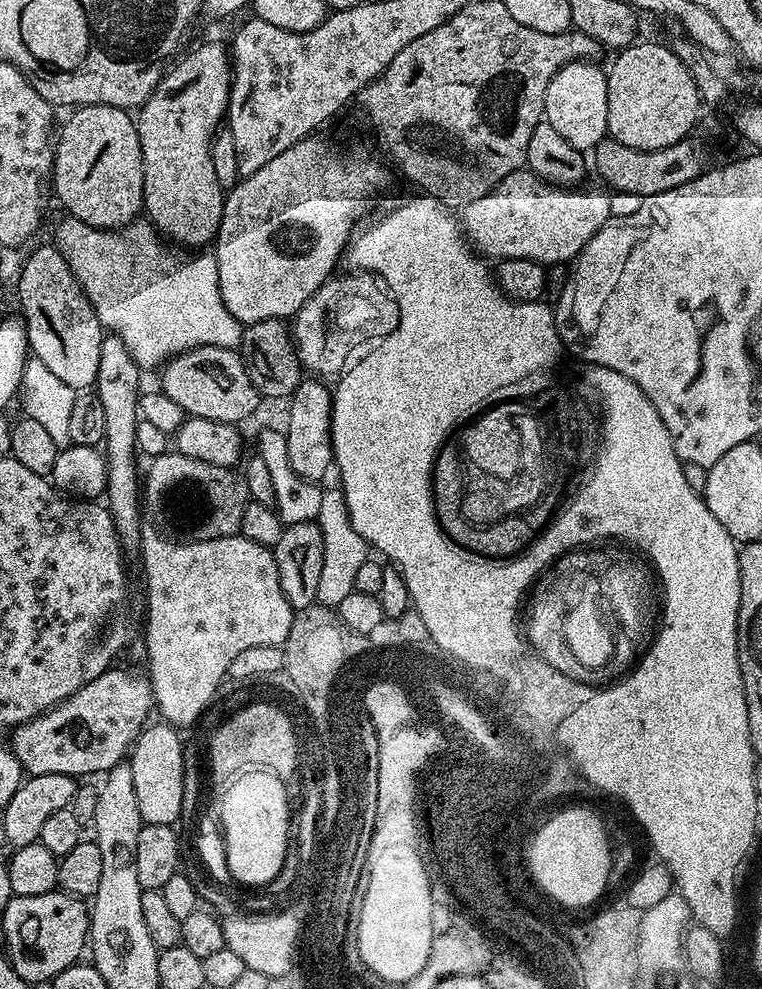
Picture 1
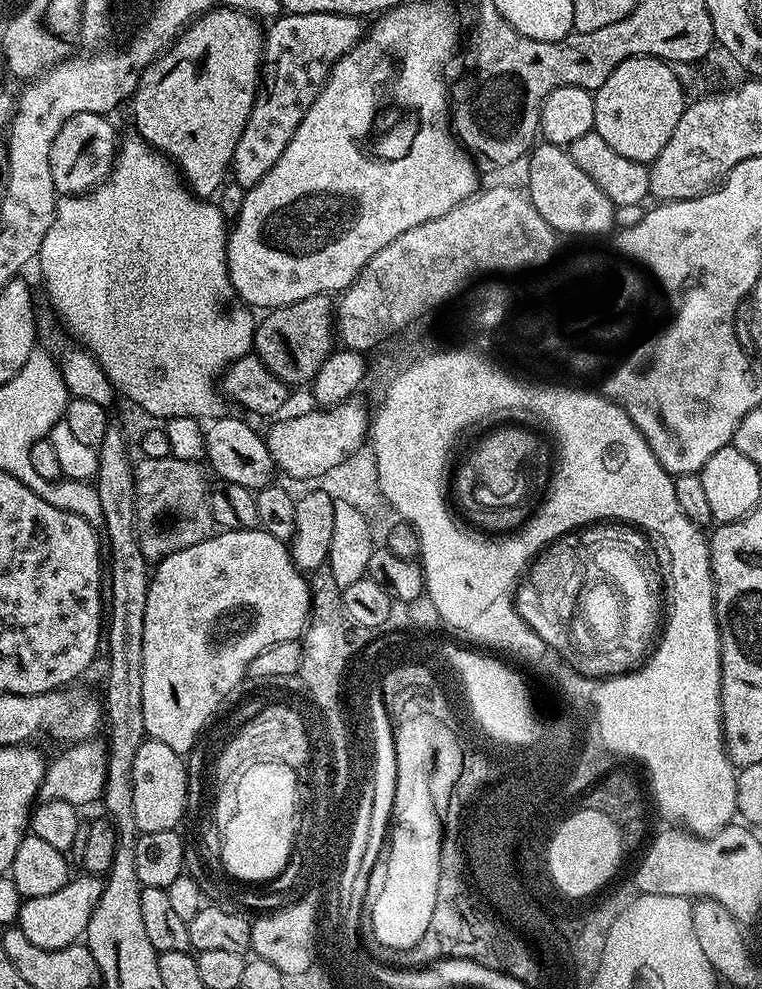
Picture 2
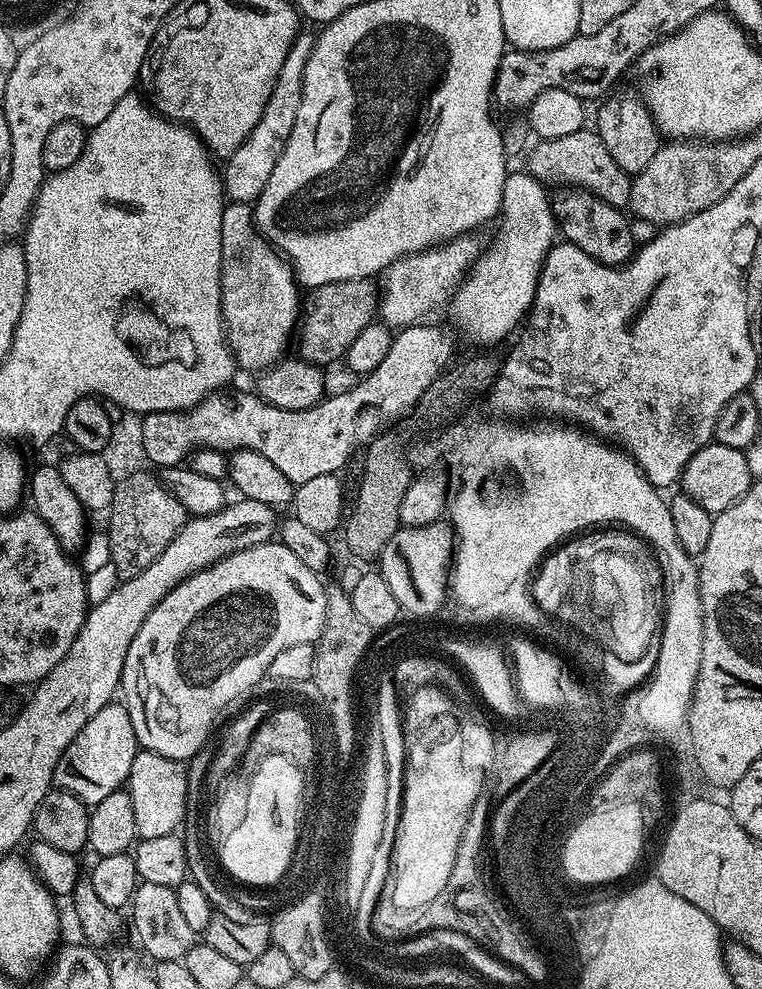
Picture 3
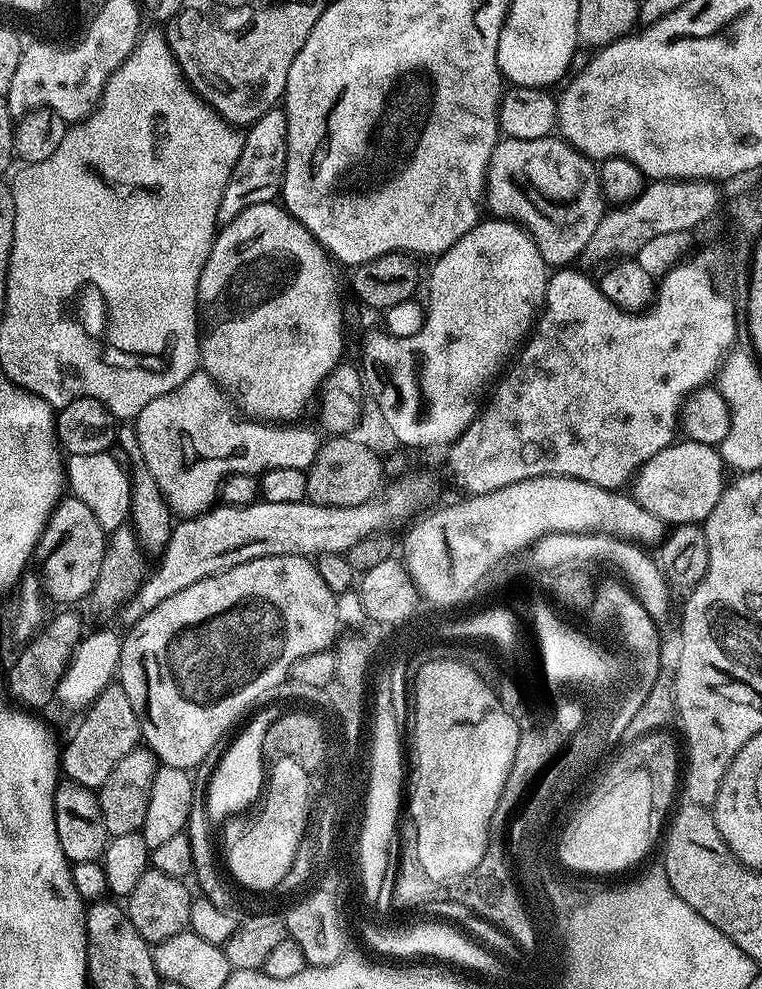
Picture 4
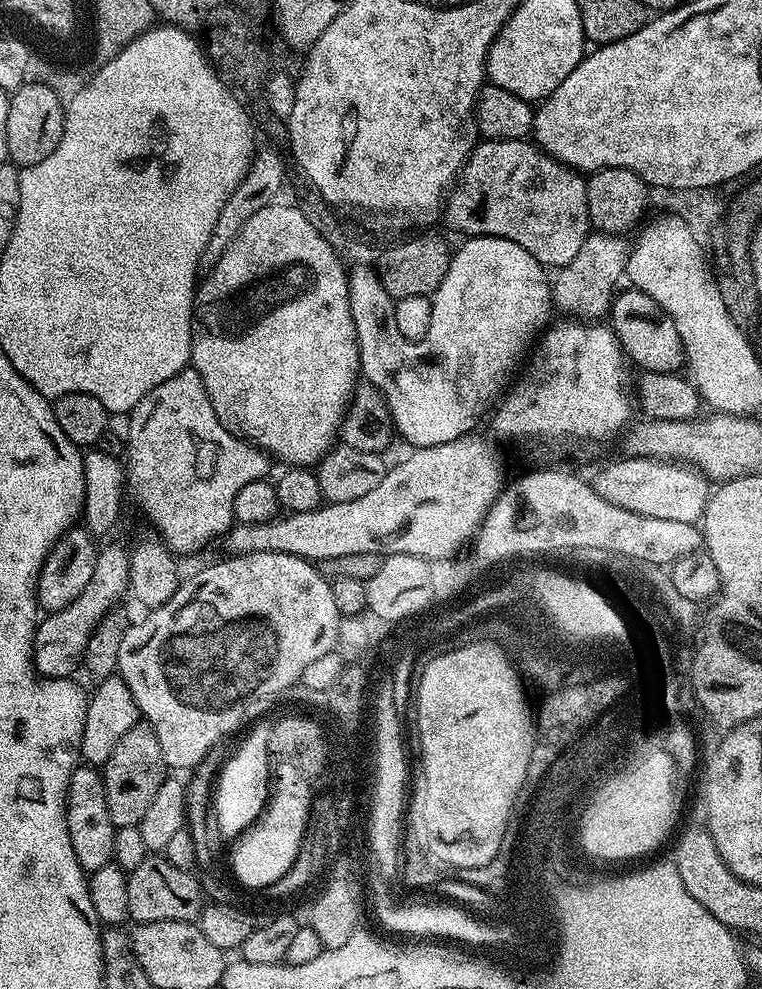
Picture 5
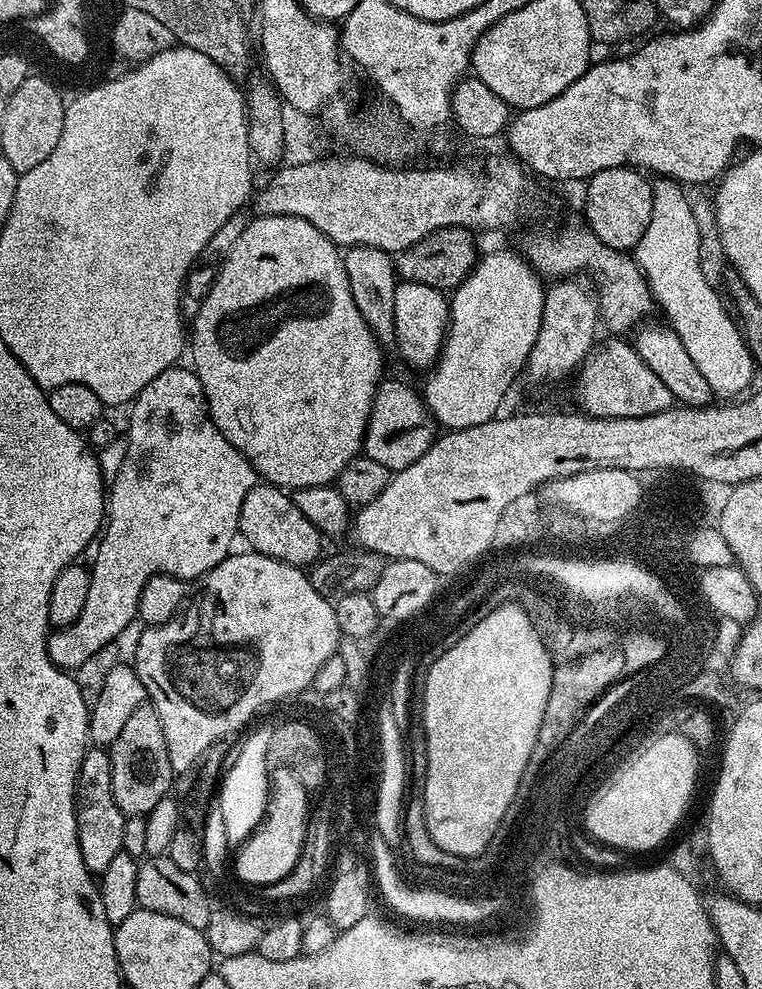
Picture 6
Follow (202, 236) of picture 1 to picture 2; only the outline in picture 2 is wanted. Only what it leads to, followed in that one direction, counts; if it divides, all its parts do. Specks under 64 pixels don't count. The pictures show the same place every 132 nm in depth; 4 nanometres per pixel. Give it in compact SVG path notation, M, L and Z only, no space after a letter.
M217 6L211 12L205 12L204 15L197 16L187 28L181 31L179 37L172 41L172 47L167 49L153 63L152 67L145 68L140 74L140 82L136 86L136 91L132 93L130 101L132 116L136 119L135 135L139 136L141 140L145 140L150 147L155 148L157 152L163 154L171 163L176 165L184 183L187 184L193 196L201 198L215 197L226 183L226 173L231 169L234 150L238 146L238 138L242 138L242 130L246 130L246 122L250 118L250 110L256 101L256 93L260 83L260 61L263 54L264 32L262 31L261 21L255 15L248 15L247 12Z

